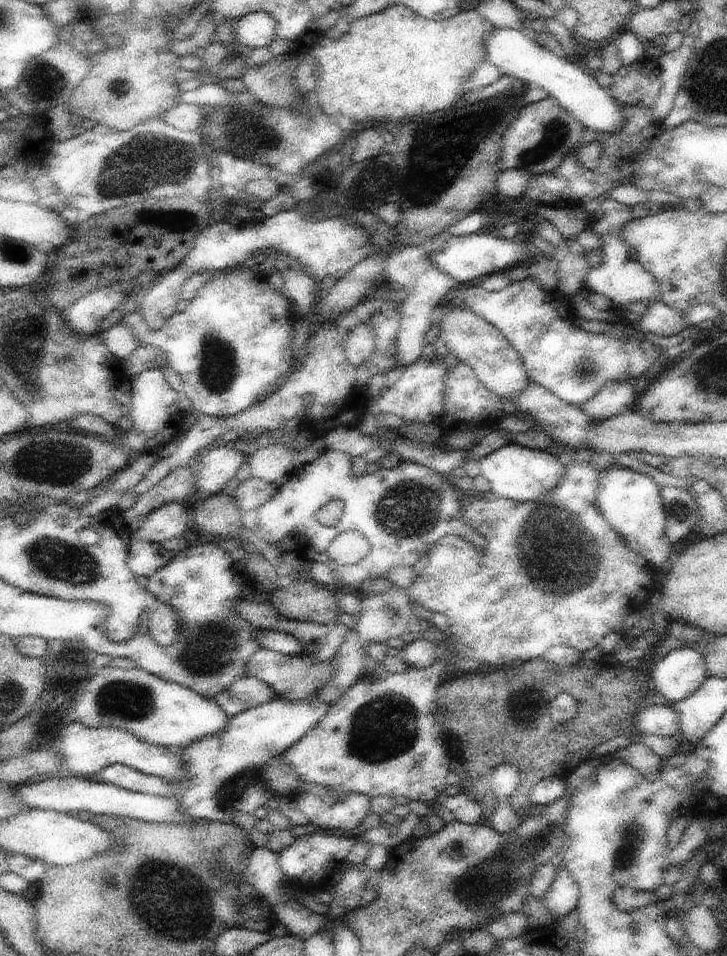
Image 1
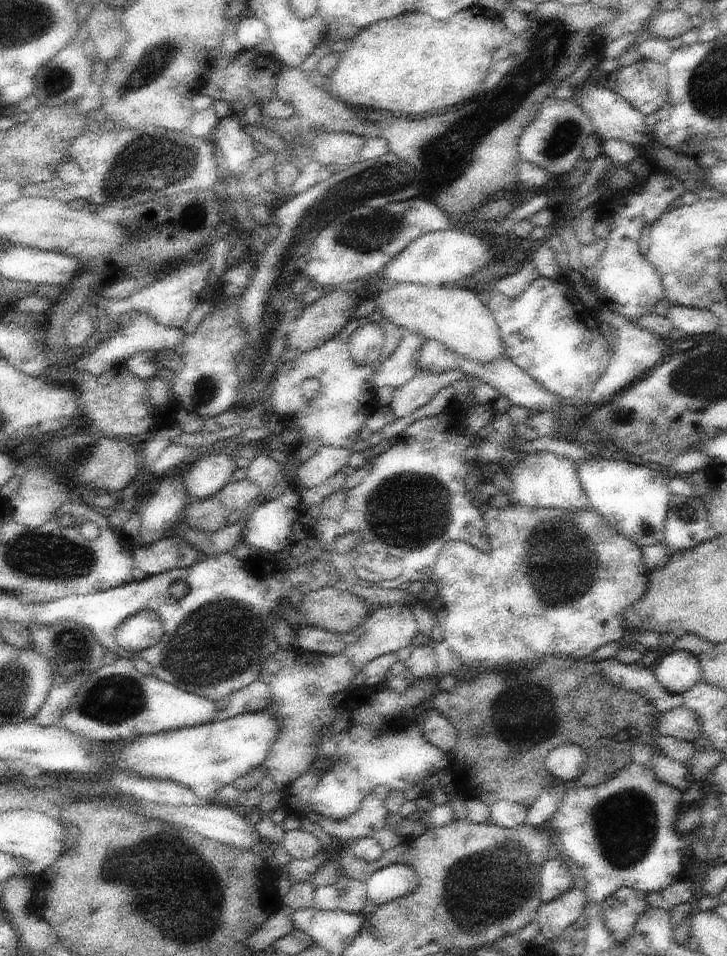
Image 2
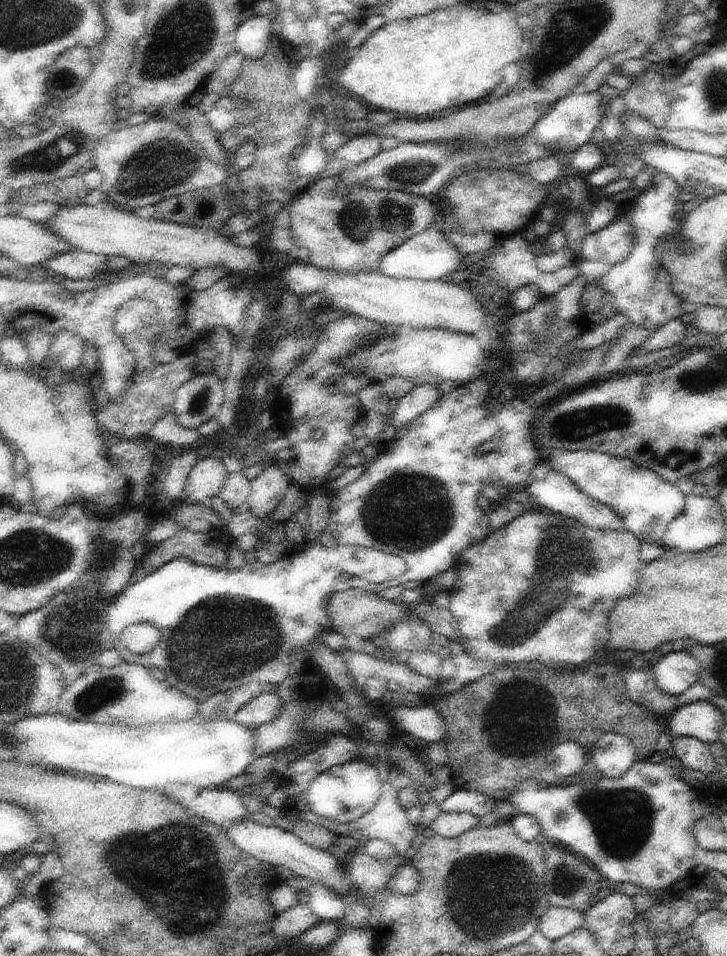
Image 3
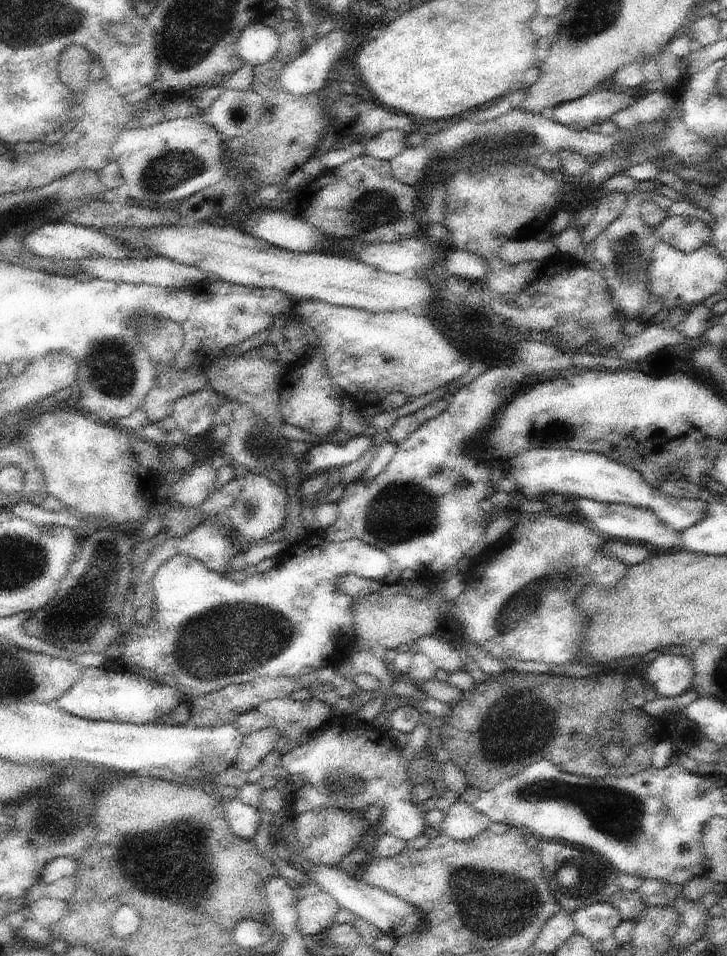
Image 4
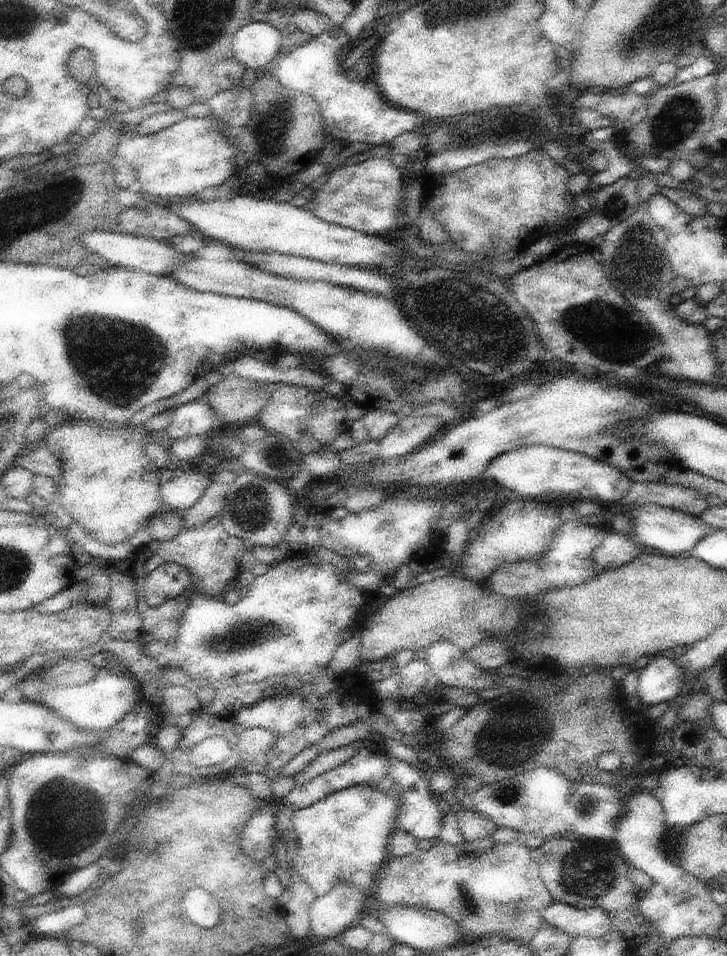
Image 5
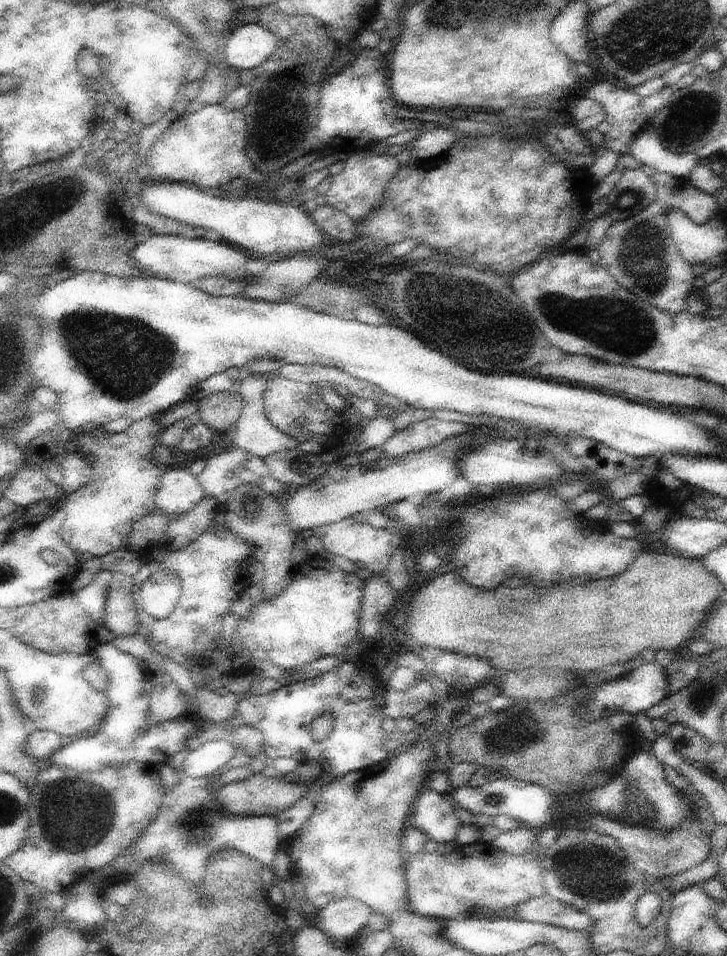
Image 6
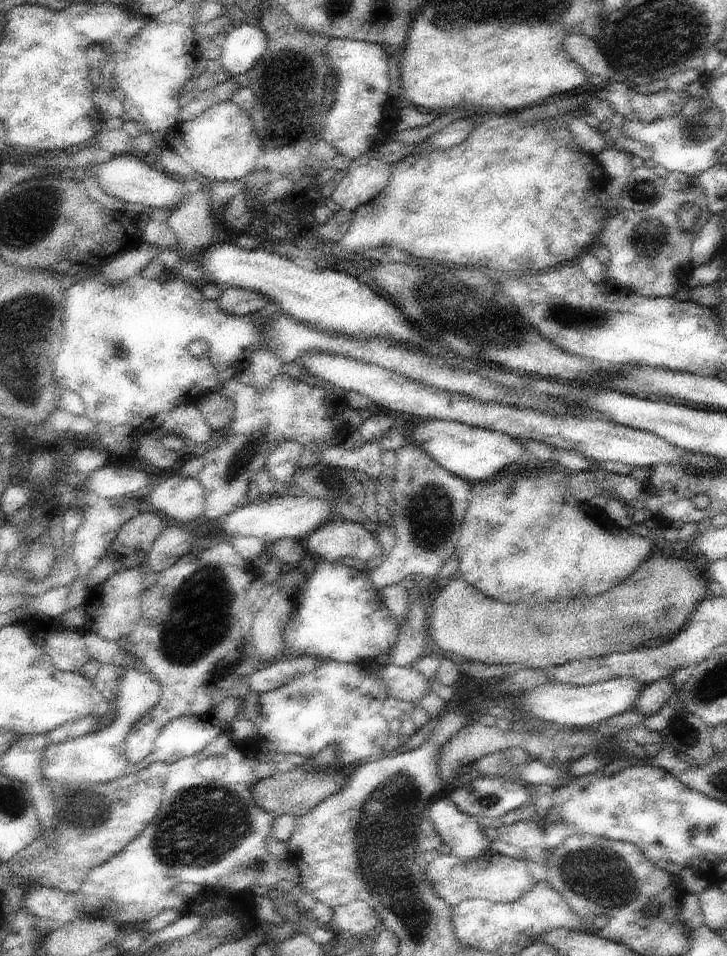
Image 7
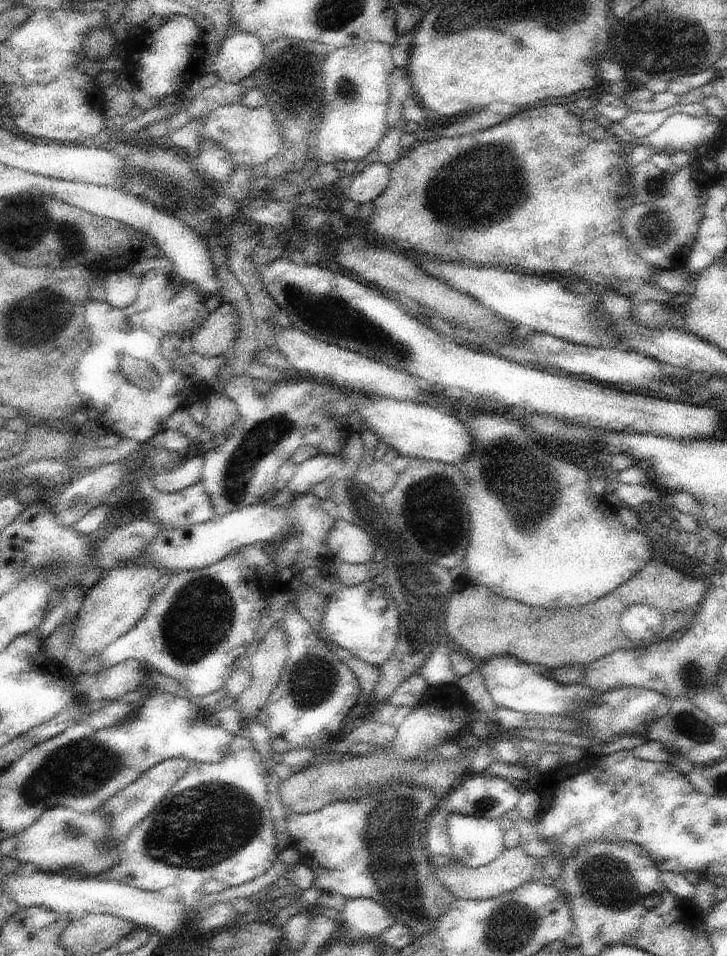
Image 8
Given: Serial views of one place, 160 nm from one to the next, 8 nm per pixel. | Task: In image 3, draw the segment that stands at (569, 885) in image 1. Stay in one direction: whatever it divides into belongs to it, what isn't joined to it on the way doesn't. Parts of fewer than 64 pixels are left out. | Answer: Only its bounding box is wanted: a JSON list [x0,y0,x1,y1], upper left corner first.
[539,906,585,940]

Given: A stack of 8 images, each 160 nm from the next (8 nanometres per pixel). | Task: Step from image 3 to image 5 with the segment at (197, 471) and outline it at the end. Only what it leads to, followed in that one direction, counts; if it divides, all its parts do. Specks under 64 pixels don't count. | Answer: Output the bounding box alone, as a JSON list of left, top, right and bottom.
[160,470,211,512]

